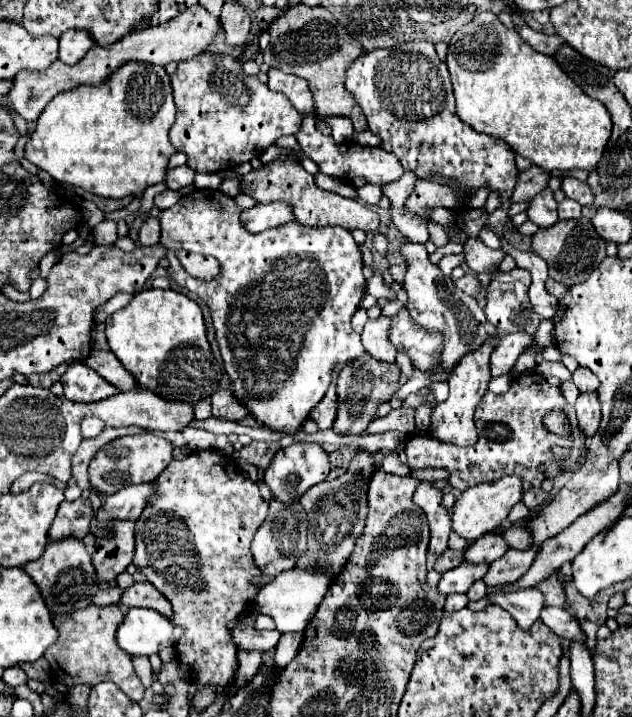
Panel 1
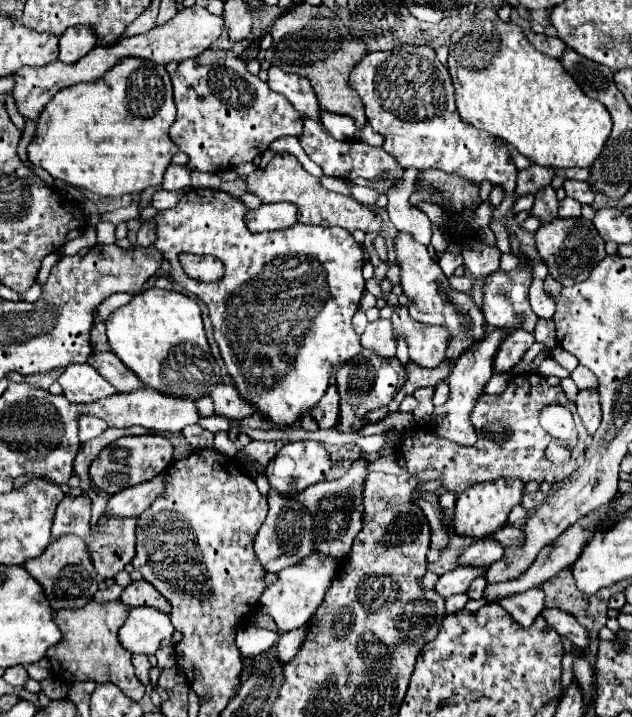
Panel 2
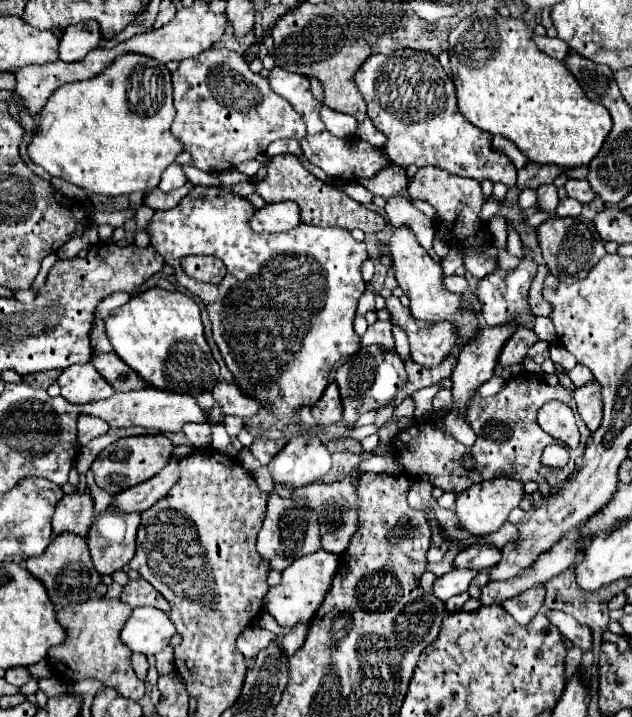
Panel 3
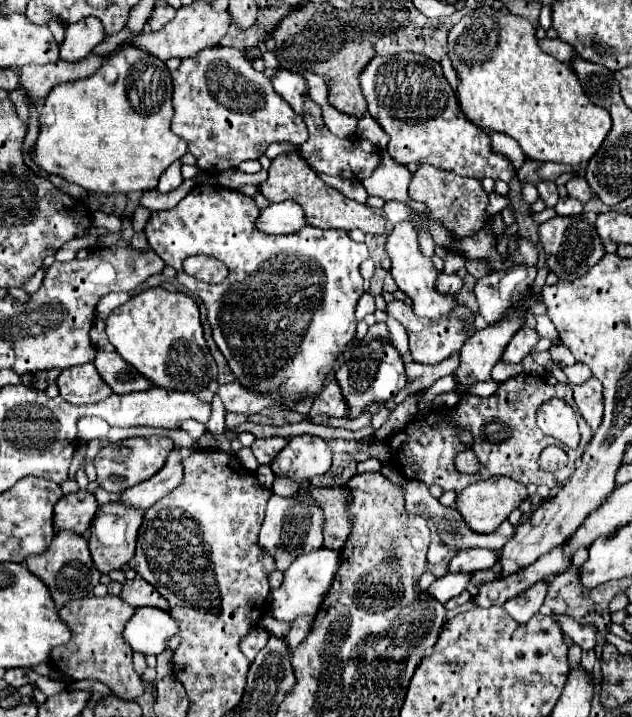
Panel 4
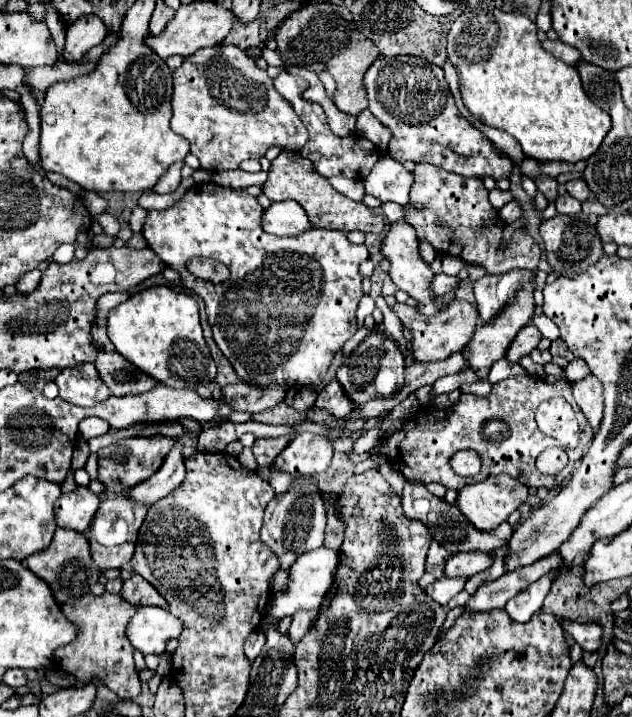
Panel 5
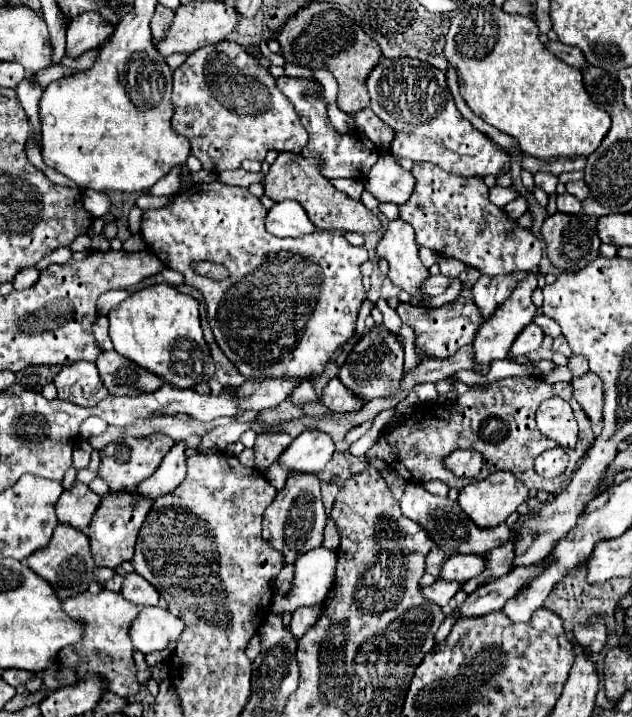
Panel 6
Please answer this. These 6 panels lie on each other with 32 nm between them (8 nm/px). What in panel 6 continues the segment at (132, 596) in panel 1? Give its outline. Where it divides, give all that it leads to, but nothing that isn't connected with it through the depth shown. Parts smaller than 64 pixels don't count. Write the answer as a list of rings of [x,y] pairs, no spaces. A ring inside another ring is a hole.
[[[136,572],[128,574],[120,592],[126,600],[134,602],[136,606],[162,606],[162,608],[166,608],[166,600],[142,576],[136,576]]]

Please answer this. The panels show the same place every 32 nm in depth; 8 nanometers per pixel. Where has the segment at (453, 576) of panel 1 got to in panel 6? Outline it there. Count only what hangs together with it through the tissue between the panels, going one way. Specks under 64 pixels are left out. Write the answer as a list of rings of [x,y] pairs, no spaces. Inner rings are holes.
[[[438,580],[438,582],[422,588],[424,596],[428,600],[436,602],[440,608],[444,608],[458,590],[462,590],[462,582],[448,582],[448,580]]]

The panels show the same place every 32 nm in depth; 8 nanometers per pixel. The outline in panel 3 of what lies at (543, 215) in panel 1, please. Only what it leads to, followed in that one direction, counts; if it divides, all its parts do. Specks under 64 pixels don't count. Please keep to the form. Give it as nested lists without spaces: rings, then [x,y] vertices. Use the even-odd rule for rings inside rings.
[[[546,184],[544,188],[536,190],[538,194],[538,208],[540,212],[546,212],[550,216],[556,216],[556,206],[558,206],[558,194],[556,194],[556,186],[554,184]]]

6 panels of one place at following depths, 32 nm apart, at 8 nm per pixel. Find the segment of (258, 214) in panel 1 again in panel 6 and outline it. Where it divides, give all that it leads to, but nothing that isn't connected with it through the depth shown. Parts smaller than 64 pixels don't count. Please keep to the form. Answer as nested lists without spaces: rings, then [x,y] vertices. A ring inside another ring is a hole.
[[[276,202],[268,214],[266,214],[266,222],[264,222],[266,230],[274,236],[290,236],[290,238],[300,238],[306,236],[308,232],[318,230],[306,216],[304,208],[294,202]]]

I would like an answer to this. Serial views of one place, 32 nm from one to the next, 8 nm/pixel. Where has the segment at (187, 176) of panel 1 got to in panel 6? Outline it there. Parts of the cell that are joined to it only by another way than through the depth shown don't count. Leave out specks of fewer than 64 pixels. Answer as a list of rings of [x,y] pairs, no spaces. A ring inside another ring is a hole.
[[[176,166],[176,168],[172,168],[170,172],[168,172],[168,176],[164,176],[164,178],[160,178],[158,180],[158,184],[154,184],[152,188],[150,188],[150,194],[154,194],[154,196],[168,196],[168,194],[176,194],[178,190],[180,190],[180,166]]]

